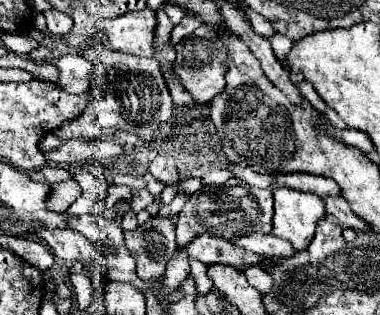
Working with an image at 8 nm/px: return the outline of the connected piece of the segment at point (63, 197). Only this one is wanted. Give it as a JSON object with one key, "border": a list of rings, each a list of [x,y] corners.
{"border":[[[68,178],[62,184],[54,184],[52,192],[50,192],[50,200],[48,206],[54,210],[66,210],[80,194],[80,186],[72,182],[72,178]]]}

